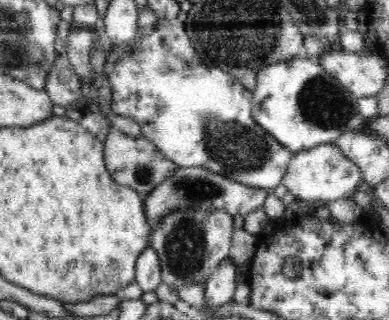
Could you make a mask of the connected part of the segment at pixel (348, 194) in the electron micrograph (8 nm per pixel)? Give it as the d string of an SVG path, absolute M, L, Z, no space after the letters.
M333 143L297 152L292 157L281 184L297 199L314 202L349 200L364 184L362 171Z

